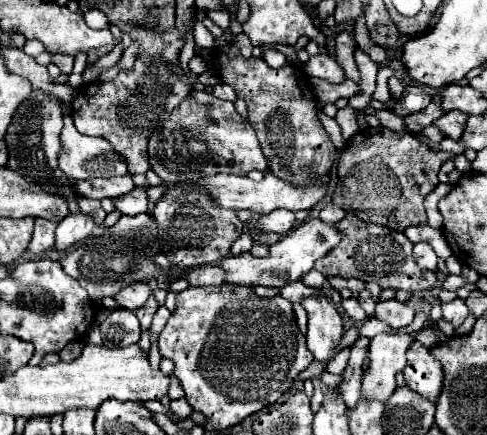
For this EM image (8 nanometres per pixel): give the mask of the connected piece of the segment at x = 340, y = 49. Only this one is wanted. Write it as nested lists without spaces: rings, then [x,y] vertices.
[[[341,32],[337,38],[335,38],[335,60],[341,64],[341,68],[345,70],[345,76],[349,80],[353,80],[355,84],[361,82],[361,74],[357,70],[357,64],[353,60],[353,50],[355,50],[355,44],[353,44],[353,36],[349,32]]]

